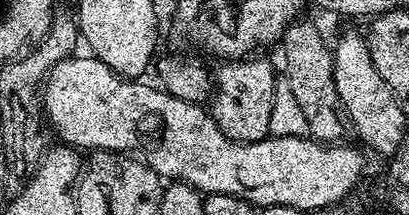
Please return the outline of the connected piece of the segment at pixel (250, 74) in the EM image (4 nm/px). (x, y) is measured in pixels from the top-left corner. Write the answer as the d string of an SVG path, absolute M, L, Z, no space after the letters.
M259 56L228 60L213 77L215 86L209 112L223 134L234 141L263 141L269 135L269 114L277 74L274 67Z

